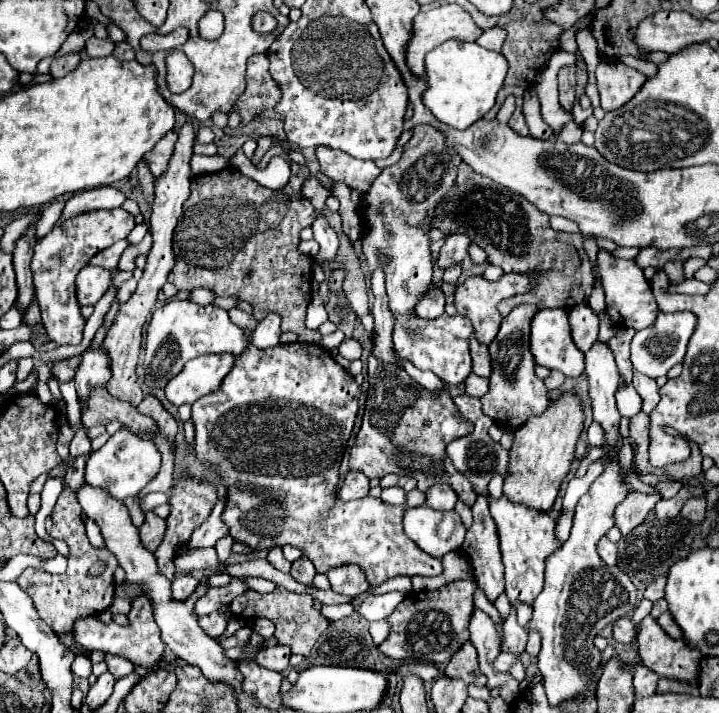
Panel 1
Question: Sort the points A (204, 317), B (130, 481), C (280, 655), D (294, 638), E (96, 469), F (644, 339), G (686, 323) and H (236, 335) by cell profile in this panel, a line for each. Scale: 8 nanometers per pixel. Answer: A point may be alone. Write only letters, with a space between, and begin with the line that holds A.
A H
B E
C
D
F G

